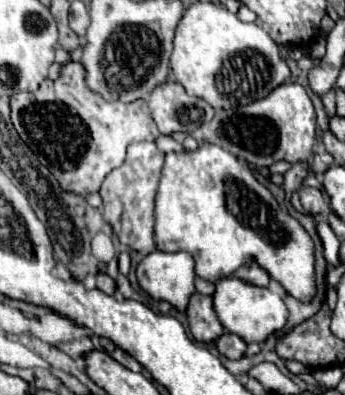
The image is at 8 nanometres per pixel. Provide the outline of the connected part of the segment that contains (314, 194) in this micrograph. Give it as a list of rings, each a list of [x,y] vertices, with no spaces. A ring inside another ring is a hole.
[[[301,188],[299,190],[299,198],[301,198],[301,204],[303,208],[313,214],[313,216],[319,216],[323,212],[327,212],[327,204],[323,200],[323,194],[317,190],[317,188]]]

